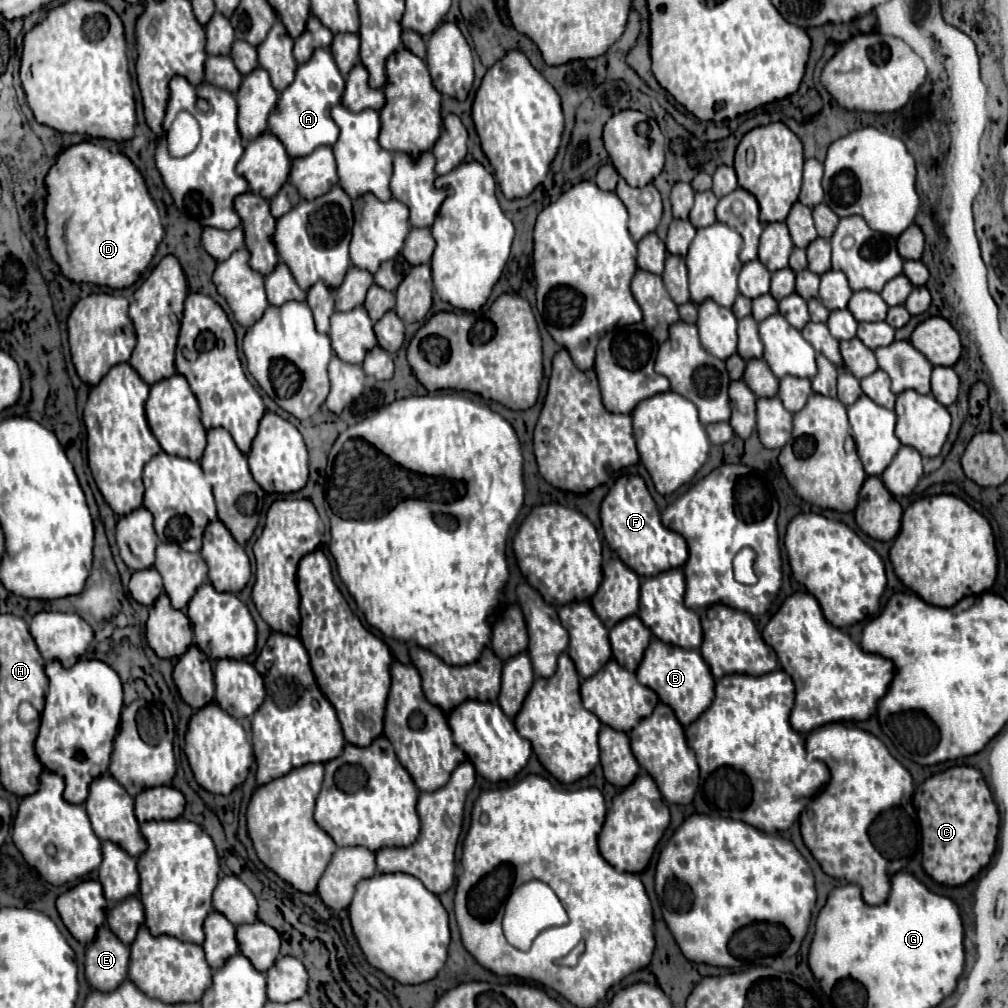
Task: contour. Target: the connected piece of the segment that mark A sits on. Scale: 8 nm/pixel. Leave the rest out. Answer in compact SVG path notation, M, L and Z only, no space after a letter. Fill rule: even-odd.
M316 49L316 53L312 53L312 57L304 65L298 65L292 85L288 85L280 93L280 105L276 105L276 113L268 117L270 131L288 149L288 155L292 159L306 157L316 147L336 143L338 125L330 117L330 107L340 103L342 93L344 93L344 77L336 69L334 57L328 49Z

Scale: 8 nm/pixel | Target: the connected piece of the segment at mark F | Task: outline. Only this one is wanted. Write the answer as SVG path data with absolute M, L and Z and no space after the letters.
M622 475L608 491L600 505L600 519L604 539L614 553L640 577L654 577L656 573L682 567L688 559L688 545L680 533L672 533L660 521L660 513L648 487L640 475Z

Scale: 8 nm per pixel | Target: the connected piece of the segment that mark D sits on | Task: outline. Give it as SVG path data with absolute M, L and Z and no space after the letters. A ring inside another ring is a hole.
M82 141L66 147L56 163L50 167L46 183L46 237L48 249L62 275L76 283L94 283L112 289L130 287L150 265L158 243L164 237L164 229L158 217L158 209L148 195L146 183L134 163L122 155L112 153L106 147Z

